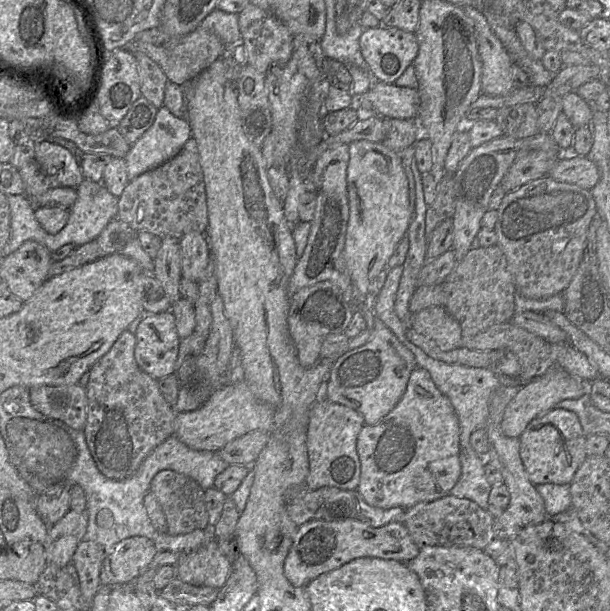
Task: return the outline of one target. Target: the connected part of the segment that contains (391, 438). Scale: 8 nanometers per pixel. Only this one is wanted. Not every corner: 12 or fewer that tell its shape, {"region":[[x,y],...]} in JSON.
{"region":[[417,366],[357,439],[357,491],[377,508],[448,495],[459,421]]}

